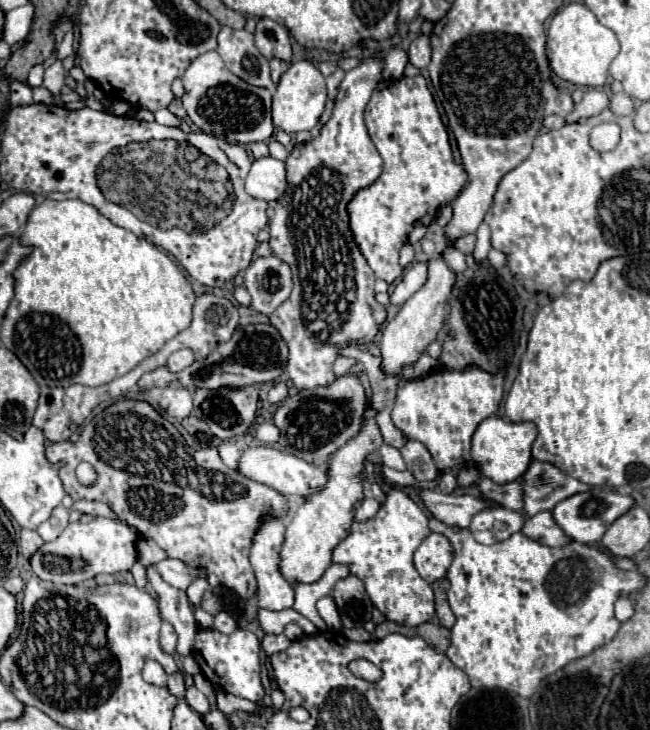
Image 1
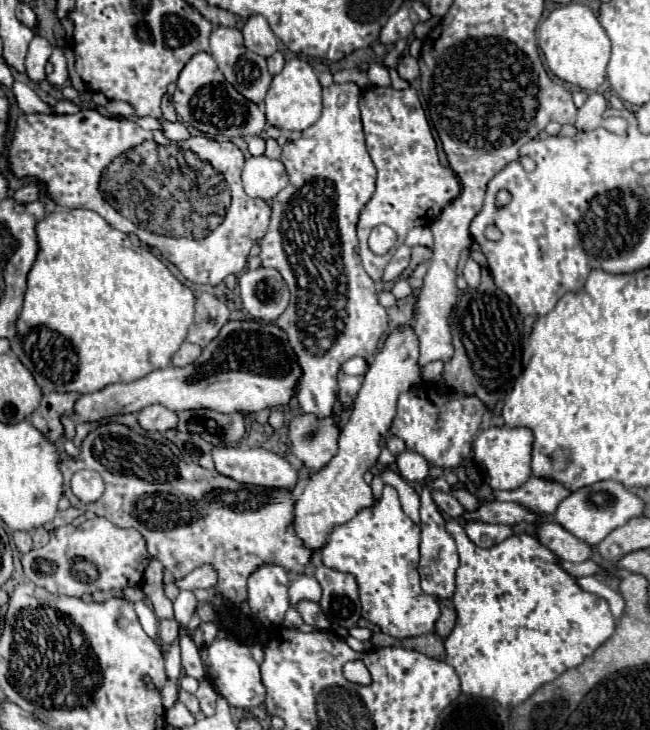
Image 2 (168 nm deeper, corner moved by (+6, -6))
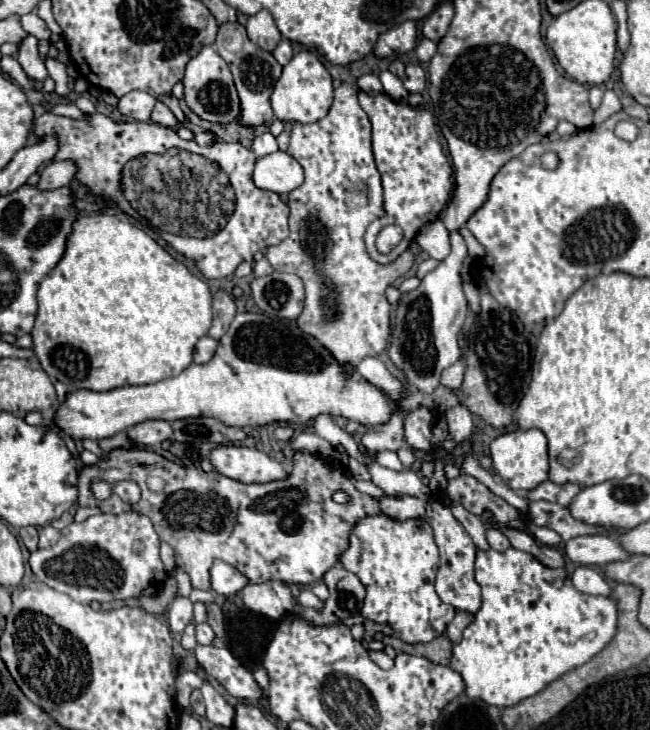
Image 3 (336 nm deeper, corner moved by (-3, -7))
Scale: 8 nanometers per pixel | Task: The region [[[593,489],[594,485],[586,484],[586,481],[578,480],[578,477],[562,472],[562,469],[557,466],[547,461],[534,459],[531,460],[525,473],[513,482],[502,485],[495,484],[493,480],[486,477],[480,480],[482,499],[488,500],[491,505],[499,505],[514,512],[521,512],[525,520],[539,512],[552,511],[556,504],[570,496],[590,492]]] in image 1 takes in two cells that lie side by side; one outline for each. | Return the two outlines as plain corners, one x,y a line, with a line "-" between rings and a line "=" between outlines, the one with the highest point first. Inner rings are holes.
534,459
518,479
523,491
521,516
525,520
539,512
552,511
556,504
570,496
594,489
594,485
562,472
557,466
=
482,477
480,490
482,499
488,500
491,505
499,505
514,512
521,512
523,509
523,491
519,479
502,485

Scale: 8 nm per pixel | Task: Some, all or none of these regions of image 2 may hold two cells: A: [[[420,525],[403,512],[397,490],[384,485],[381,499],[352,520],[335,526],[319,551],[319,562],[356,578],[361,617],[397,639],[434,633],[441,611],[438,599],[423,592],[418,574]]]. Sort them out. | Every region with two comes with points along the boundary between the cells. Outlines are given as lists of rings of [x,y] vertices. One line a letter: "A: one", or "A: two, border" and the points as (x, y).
A: one

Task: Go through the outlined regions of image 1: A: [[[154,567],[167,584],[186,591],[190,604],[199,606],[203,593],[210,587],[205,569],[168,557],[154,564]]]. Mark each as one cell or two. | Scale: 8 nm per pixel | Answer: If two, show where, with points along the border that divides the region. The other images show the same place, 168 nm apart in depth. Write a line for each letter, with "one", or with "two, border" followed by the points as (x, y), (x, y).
A: two, border (205, 573), (201, 572), (186, 590)

